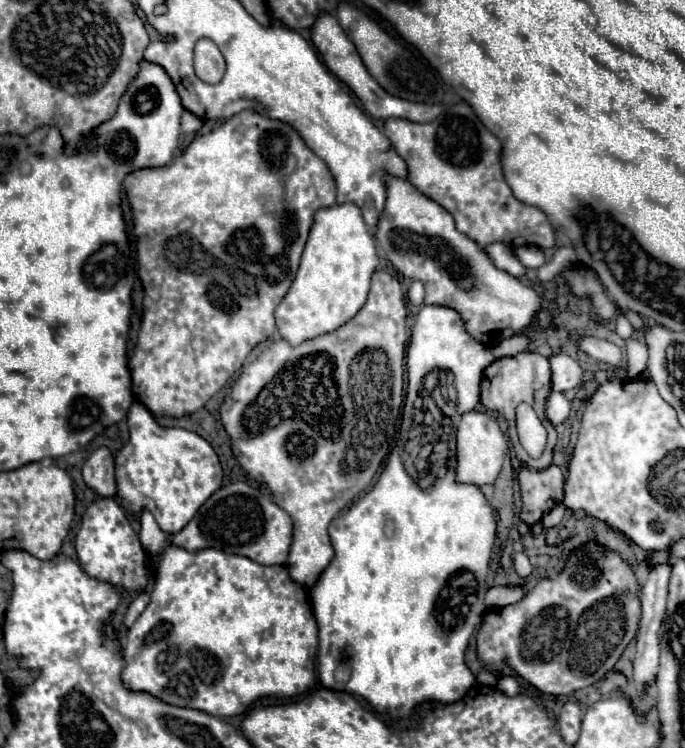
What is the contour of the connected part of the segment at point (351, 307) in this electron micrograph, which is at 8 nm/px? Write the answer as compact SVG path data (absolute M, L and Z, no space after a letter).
M352 203L320 209L302 253L296 279L276 307L276 327L280 337L296 347L308 339L342 327L362 309L376 265L376 243L360 215L360 209Z

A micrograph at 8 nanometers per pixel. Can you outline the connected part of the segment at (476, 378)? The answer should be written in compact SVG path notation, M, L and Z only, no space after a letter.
M422 305L420 313L416 317L416 323L412 327L412 339L408 345L406 355L406 367L408 367L408 395L404 403L404 423L412 423L414 415L414 401L418 399L418 389L422 385L422 379L432 369L448 369L454 375L456 381L456 409L460 415L474 411L480 403L480 379L484 369L494 361L494 355L490 347L476 341L464 327L464 321L458 311L444 305Z

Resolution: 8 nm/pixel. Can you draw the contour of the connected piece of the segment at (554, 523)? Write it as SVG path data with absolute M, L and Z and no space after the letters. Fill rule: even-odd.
M560 503L560 505L556 505L548 515L544 515L544 519L542 519L544 527L546 527L546 529L558 527L558 525L560 525L560 521L564 519L564 511L566 511L566 507L564 507L562 503Z

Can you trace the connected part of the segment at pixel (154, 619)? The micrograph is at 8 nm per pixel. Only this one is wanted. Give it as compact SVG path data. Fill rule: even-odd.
M166 547L164 553L160 555L160 563L156 569L156 583L150 595L150 603L146 605L144 613L136 619L136 623L128 629L126 643L124 643L124 661L126 667L122 669L122 683L130 691L142 691L150 693L156 699L176 705L176 707L188 707L188 709L198 709L214 717L230 717L230 715L240 715L250 703L264 695L278 695L278 697L292 697L298 693L304 693L314 685L314 657L318 651L318 623L314 619L310 601L308 601L308 591L304 585L292 581L288 575L288 569L284 565L260 565L248 557L242 555L228 555L224 551L216 549L204 549L198 553L184 551L180 547Z

